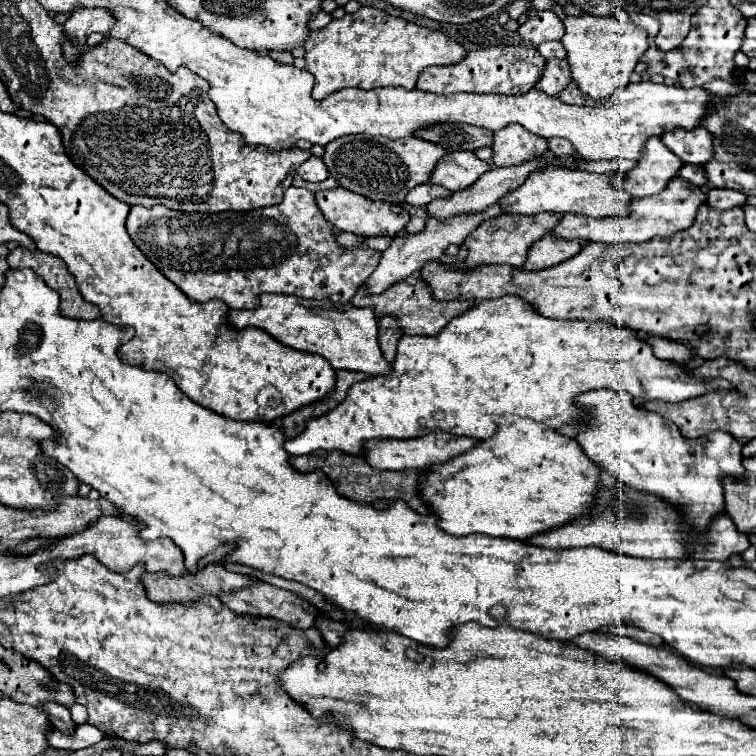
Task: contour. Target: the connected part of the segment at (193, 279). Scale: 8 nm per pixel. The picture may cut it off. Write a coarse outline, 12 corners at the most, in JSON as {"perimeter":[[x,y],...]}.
{"perimeter":[[314,193],[246,213],[134,205],[136,247],[192,301],[348,303],[342,251]]}

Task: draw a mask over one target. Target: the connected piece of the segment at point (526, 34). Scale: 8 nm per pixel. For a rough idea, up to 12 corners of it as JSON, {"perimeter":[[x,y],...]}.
{"perimeter":[[540,11],[518,33],[532,45],[560,41],[564,25],[556,13]]}

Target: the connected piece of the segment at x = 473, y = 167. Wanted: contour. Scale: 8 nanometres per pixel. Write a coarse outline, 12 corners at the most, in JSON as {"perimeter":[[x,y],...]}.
{"perimeter":[[470,151],[448,153],[430,183],[462,191],[490,169]]}

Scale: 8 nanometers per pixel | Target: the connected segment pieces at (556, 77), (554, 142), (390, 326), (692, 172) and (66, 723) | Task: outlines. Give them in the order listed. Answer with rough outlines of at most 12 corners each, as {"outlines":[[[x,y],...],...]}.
{"outlines":[[[550,59],[538,91],[558,97],[570,81],[568,61]],[[560,137],[548,139],[554,155],[574,155],[572,143]],[[390,317],[380,323],[378,343],[384,359],[392,363],[396,343],[402,337]],[[684,165],[680,177],[698,185],[708,183],[704,167]],[[52,701],[40,707],[48,721],[64,731],[74,733],[70,711]]]}

